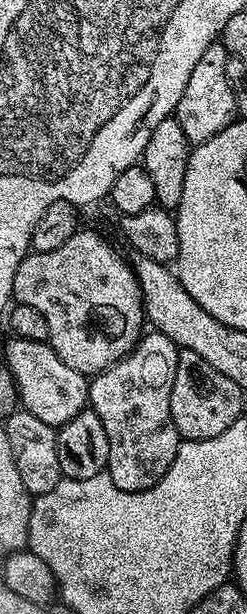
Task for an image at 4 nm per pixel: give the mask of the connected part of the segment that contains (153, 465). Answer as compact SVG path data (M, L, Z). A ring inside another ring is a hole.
M150 330L142 334L129 354L118 363L89 379L88 406L99 413L107 433L109 465L107 474L124 491L151 489L175 461L177 446L183 442L171 417L171 385L179 365L179 348L171 337Z

